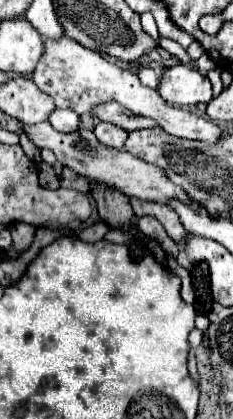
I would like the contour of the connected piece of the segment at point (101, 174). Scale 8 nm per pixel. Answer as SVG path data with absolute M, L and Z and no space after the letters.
M41 122L41 124L27 126L25 132L27 132L27 136L33 140L33 144L35 144L37 148L49 148L49 150L53 150L53 154L57 156L57 160L59 160L63 166L71 168L73 172L77 172L77 174L81 174L81 176L95 178L95 180L99 180L99 182L105 182L105 184L109 184L109 186L121 190L123 194L127 194L127 196L131 196L131 198L139 198L139 200L147 200L147 202L161 202L161 204L167 204L167 202L171 202L171 200L181 200L183 204L191 206L193 210L205 212L207 216L217 218L217 216L209 214L199 202L191 200L191 198L187 196L187 192L185 192L181 186L173 184L173 182L169 180L169 176L167 176L161 168L157 168L157 166L153 166L153 164L149 164L149 162L145 162L145 160L141 160L141 158L137 158L137 156L133 156L133 154L129 154L129 152L125 152L125 150L117 150L117 148L113 148L113 146L103 146L101 142L97 142L97 138L95 138L95 134L93 134L91 130L61 134L61 132L53 130L47 122Z

